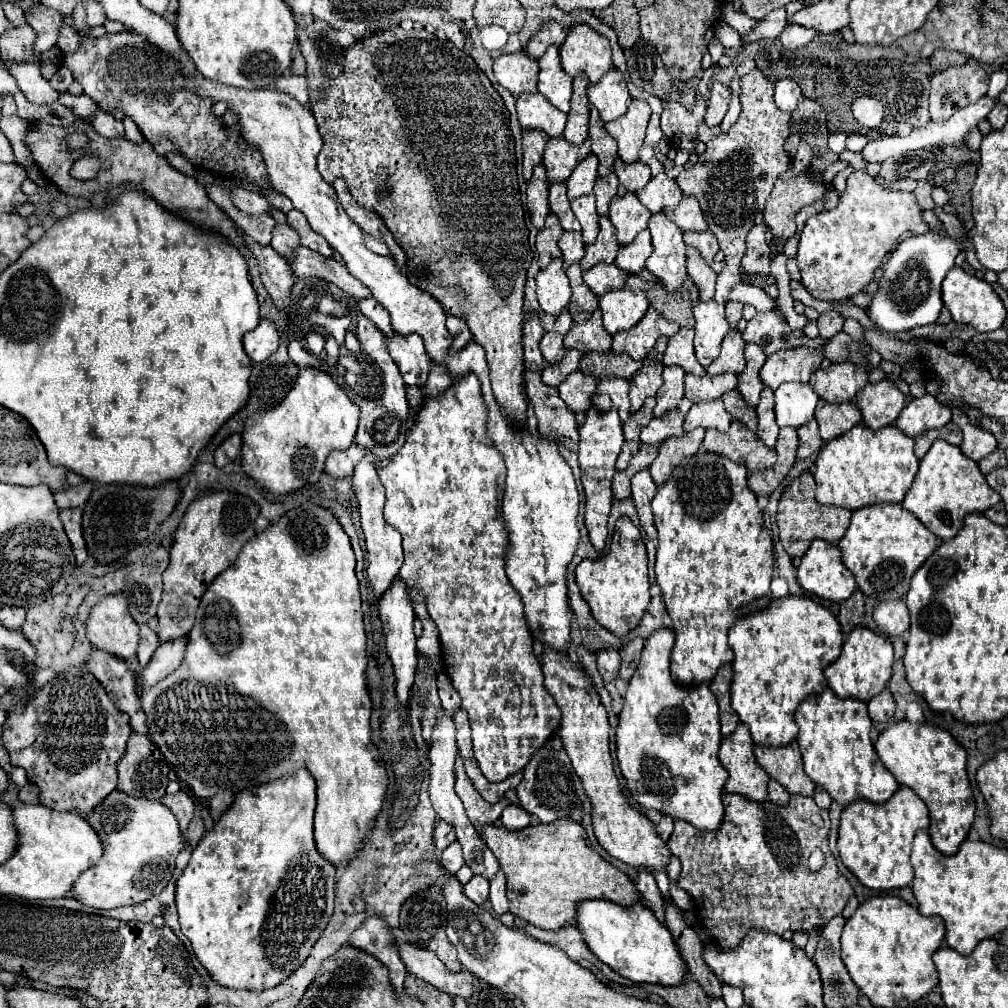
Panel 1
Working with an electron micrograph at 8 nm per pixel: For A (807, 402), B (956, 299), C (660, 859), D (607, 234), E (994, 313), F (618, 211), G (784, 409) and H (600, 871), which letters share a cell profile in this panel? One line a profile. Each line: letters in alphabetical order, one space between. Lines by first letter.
A G
B E
C
D
F
H

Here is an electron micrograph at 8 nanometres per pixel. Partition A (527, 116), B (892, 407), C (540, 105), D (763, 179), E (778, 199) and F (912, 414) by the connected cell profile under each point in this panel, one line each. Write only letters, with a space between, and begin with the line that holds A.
A C
B
D
E
F

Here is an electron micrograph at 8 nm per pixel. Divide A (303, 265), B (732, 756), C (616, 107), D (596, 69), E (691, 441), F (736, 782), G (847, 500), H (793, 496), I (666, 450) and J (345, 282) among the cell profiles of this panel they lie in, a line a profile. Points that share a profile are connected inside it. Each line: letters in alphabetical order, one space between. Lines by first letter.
A J
B F
C
D
E I
G
H

